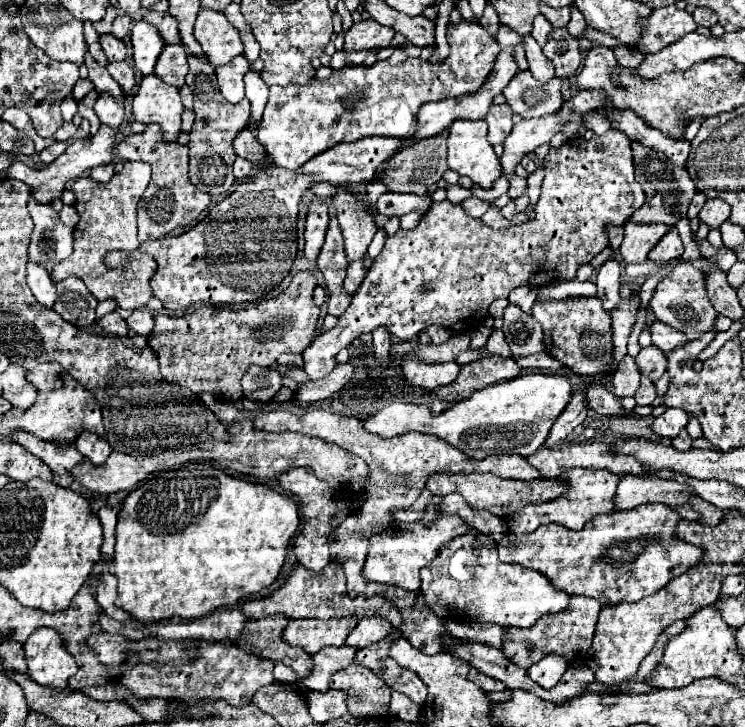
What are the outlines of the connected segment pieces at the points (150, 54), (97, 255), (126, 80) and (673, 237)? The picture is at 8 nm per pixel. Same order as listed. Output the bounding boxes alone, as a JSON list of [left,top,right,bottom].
[[131,22,165,76],[51,162,157,310],[107,60,135,92],[649,226,683,262]]

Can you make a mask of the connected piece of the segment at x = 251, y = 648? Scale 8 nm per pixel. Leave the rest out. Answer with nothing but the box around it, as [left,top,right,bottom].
[239,616,311,678]

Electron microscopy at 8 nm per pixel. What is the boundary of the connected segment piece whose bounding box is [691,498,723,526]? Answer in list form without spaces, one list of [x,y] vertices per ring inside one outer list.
[[[691,498],[691,506],[693,506],[695,510],[701,512],[699,522],[703,522],[703,524],[707,524],[707,526],[715,526],[715,524],[719,524],[719,520],[721,520],[721,516],[723,516],[723,510],[715,508],[713,504],[705,502],[703,498]]]

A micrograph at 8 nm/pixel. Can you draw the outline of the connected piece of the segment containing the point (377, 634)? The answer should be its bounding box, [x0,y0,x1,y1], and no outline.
[345,618,391,648]

